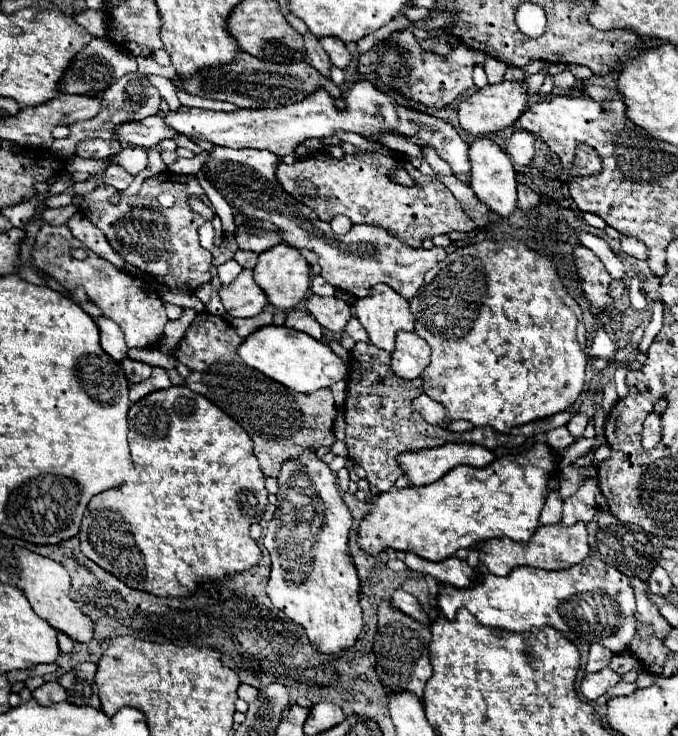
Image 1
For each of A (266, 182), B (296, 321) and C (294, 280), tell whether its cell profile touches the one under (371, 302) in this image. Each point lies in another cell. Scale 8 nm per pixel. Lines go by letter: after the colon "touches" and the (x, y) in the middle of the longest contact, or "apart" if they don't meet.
A: touches (390, 287)
B: apart
C: apart

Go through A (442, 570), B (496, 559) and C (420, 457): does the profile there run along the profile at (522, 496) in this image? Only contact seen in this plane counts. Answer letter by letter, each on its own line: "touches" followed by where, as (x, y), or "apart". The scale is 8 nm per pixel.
A: touches (422, 557)
B: touches (514, 539)
C: touches (452, 470)

